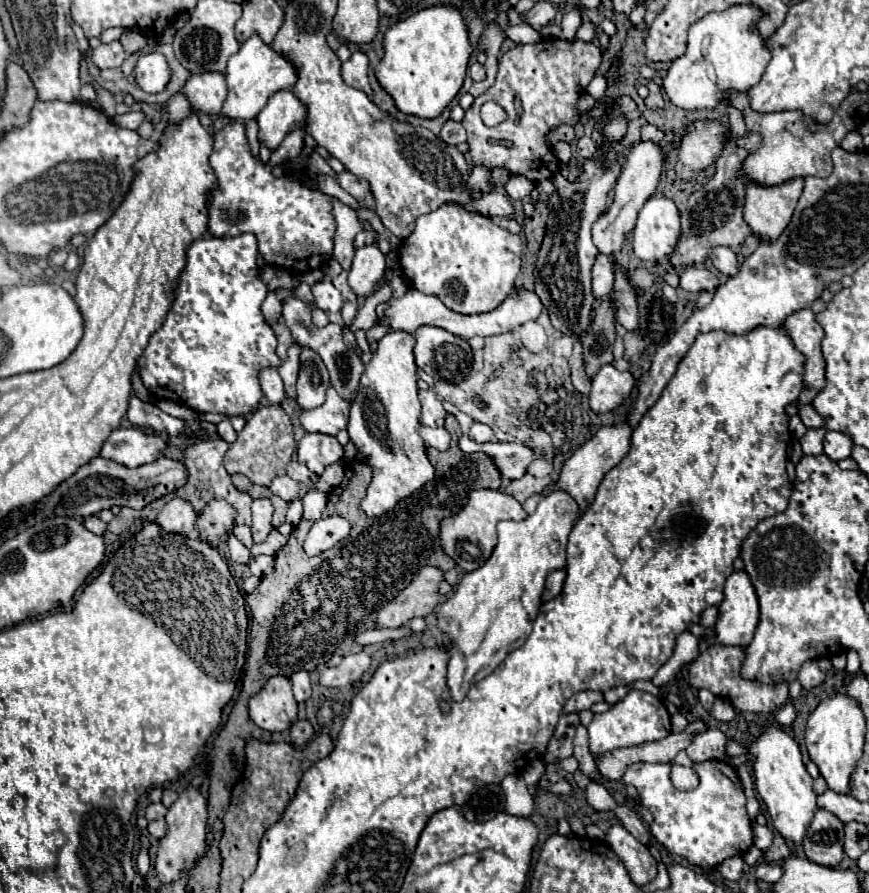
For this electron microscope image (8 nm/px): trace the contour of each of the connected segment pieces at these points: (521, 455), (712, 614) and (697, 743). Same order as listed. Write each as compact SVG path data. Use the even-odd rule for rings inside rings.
M467 436L459 438L459 448L467 454L471 452L485 452L489 456L493 456L499 472L503 478L509 480L517 480L525 474L527 466L533 460L543 458L539 450L533 450L525 444L503 444L503 442L487 442L487 444L477 444Z
M716 606L707 608L701 615L700 624L704 627L714 627L719 617L719 610Z
M709 728L707 732L697 734L685 752L693 762L705 762L715 758L725 758L725 746L727 746L727 736L721 730Z

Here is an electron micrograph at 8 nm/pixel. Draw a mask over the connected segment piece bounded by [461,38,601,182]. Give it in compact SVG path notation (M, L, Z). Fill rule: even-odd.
M543 38L537 44L521 44L521 46L515 46L513 50L509 50L507 54L503 54L503 58L499 60L499 72L497 72L495 84L491 88L487 88L485 94L475 98L475 102L471 104L469 110L465 110L465 116L461 120L463 128L467 130L467 144L469 144L469 154L471 154L473 166L487 166L489 170L503 168L509 174L525 176L531 182L553 178L559 172L559 160L555 158L547 136L549 136L551 130L555 130L561 124L577 126L579 116L581 116L579 110L577 110L579 98L585 92L585 86L589 86L595 72L599 70L599 62L601 62L601 48L597 44L587 44L587 42L581 42L581 40L567 42L567 40L559 40L559 38L555 38L555 40ZM515 98L519 98L521 106L523 106L523 114L521 114L519 124L515 124L515 108L513 108ZM487 100L497 102L507 112L507 120L501 122L495 128L487 128L483 124L483 120L479 118L479 108ZM489 140L505 140L501 144L511 144L511 148L507 148L507 150L489 150L491 144L499 144L499 142L489 142Z

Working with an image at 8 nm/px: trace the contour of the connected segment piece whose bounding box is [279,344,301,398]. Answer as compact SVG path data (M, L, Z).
M293 344L291 350L289 350L289 358L279 366L279 374L285 382L285 392L289 398L295 398L295 382L297 382L297 372L299 372L299 352L301 352L301 346L299 344Z

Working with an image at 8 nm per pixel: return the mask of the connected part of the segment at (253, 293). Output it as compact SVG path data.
M253 234L237 238L203 236L191 244L187 264L179 276L175 304L163 326L151 336L151 354L139 358L141 378L151 394L203 412L227 416L249 416L259 406L263 392L257 376L267 366L279 366L281 360L275 354L277 338L261 314L267 286L259 278L257 256L257 240Z

